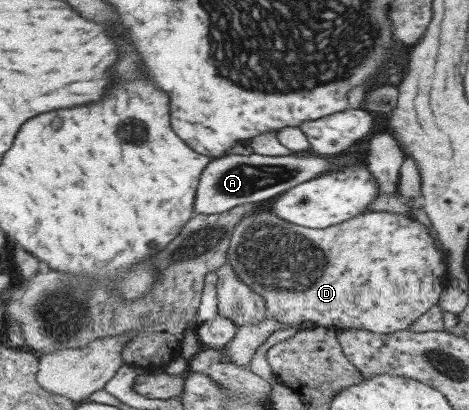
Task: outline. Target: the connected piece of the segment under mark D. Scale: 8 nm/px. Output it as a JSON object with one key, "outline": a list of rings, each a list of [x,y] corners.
{"outline":[[[272,206],[270,210],[252,210],[250,214],[246,214],[245,218],[236,226],[231,245],[227,256],[227,262],[234,267],[234,271],[238,273],[238,277],[245,283],[248,283],[256,293],[262,295],[266,299],[266,307],[268,307],[268,318],[276,319],[287,326],[292,326],[293,331],[296,328],[313,329],[314,327],[333,327],[338,330],[343,329],[362,329],[377,333],[398,333],[403,330],[411,330],[412,325],[422,317],[422,315],[430,312],[434,305],[438,305],[442,293],[448,286],[449,266],[448,256],[444,249],[438,250],[434,236],[430,234],[430,228],[422,222],[414,219],[410,214],[397,214],[388,211],[366,211],[354,220],[344,221],[328,229],[311,229],[306,226],[300,226],[292,222],[288,222],[284,218],[278,218],[278,214],[274,214]]]}

